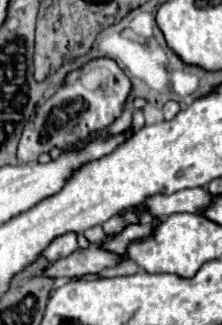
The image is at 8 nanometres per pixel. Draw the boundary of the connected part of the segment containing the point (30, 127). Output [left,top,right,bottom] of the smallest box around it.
[16,59,130,163]

